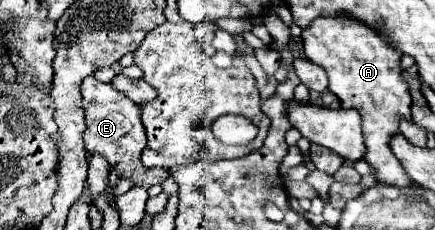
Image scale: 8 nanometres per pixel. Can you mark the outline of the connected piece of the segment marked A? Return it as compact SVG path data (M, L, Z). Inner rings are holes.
M316 18L310 28L302 32L304 54L318 66L322 66L330 80L330 92L334 92L342 108L356 108L362 114L362 128L366 134L366 156L374 170L374 176L380 184L406 188L412 186L410 178L406 178L406 170L398 158L394 158L390 150L390 138L400 134L400 120L410 120L412 98L408 84L402 78L400 68L400 52L394 50L384 38L374 34L366 24L354 22L352 18Z

